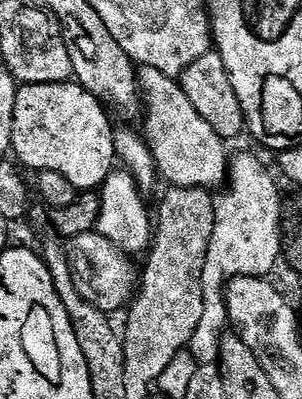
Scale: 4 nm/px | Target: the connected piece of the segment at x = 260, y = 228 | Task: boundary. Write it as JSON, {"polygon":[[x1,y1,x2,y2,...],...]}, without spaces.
{"polygon":[[243,151,229,159,229,182,215,195,215,224,203,270,205,313,191,338,190,353,200,367,218,363,221,341,228,334,225,288,237,277,270,276,283,249,283,204,271,171,255,155]]}

